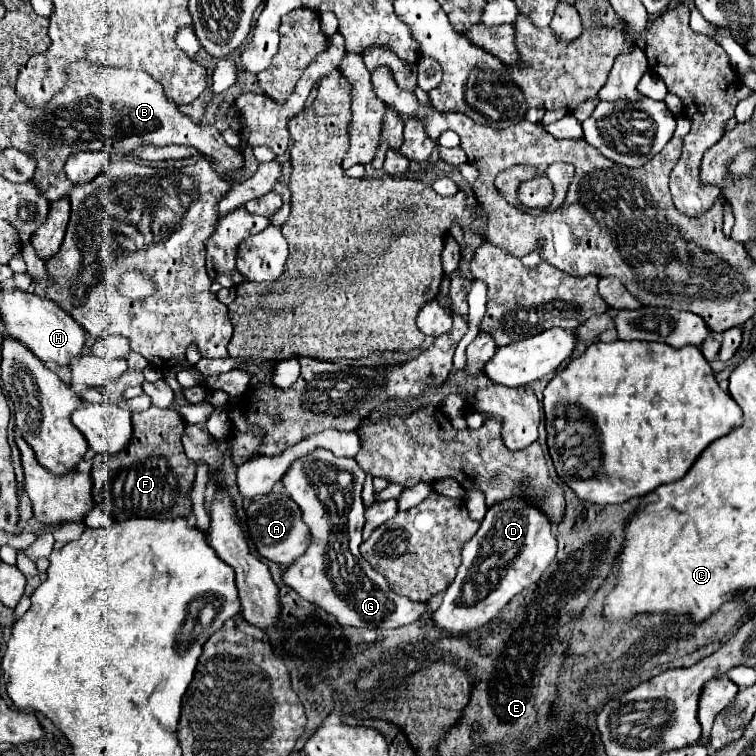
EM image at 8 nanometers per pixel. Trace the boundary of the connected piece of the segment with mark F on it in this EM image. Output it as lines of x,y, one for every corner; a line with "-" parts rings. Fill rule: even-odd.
149,407
143,413
135,413
135,439
131,439
131,447
127,451
119,451
119,455
97,455
95,465
91,469
93,475
93,499
103,507
105,513
115,517
117,521
125,521
131,517
157,517
157,519
173,519
191,515
191,499
189,489
193,485
193,461
183,453
181,435
185,423
181,415
173,409

